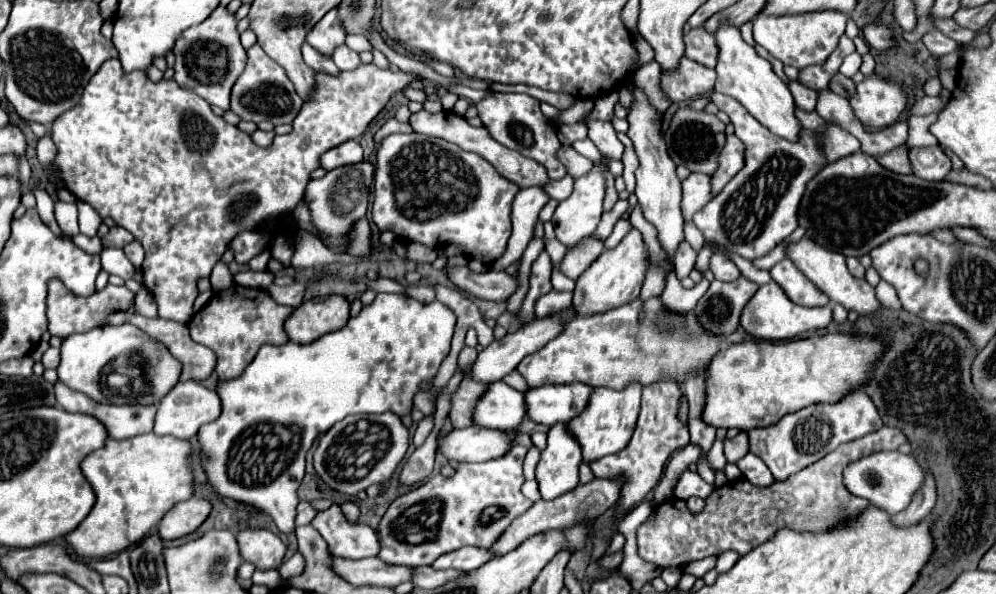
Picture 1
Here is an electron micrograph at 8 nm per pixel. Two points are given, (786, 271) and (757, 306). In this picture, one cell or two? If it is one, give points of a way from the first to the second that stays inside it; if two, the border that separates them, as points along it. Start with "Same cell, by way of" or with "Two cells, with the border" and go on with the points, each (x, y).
Two cells, with the border (773, 281), (779, 284), (785, 291), (785, 294), (799, 306), (821, 307), (831, 304)

